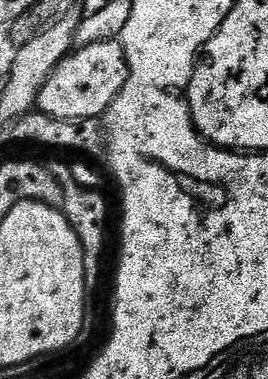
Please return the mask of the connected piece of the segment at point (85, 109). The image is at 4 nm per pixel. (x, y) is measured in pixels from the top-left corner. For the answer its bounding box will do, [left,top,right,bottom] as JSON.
[37,39,130,120]

